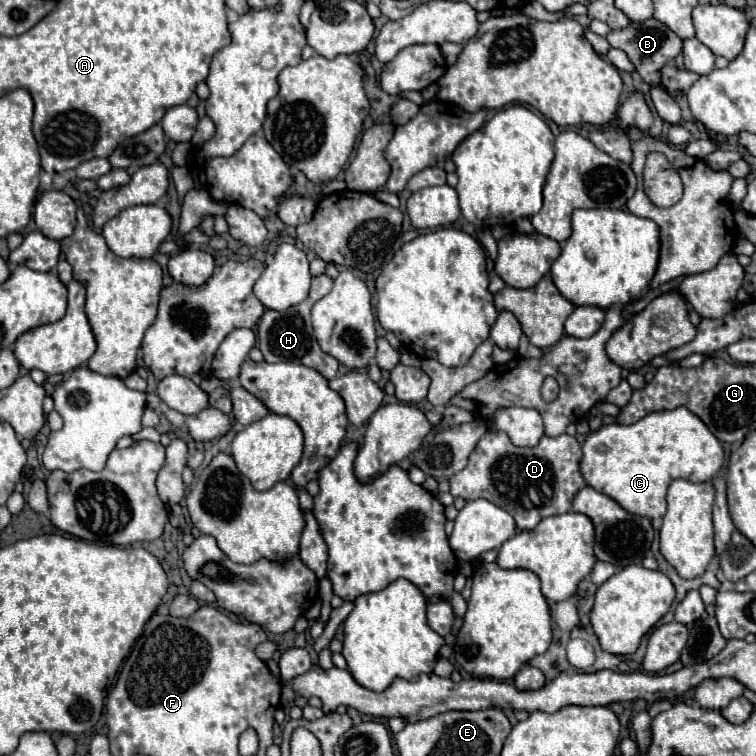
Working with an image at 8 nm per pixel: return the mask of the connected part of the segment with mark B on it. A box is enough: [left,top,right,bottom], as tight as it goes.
[607,19,683,87]

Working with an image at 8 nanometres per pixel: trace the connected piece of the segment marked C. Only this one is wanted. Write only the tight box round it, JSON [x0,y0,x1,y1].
[581,407,725,519]

